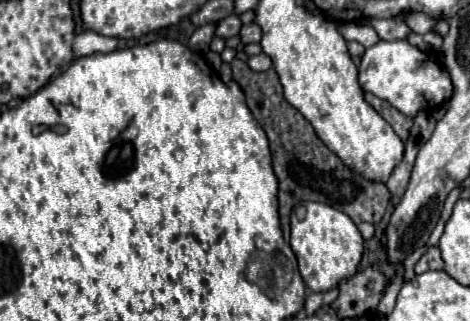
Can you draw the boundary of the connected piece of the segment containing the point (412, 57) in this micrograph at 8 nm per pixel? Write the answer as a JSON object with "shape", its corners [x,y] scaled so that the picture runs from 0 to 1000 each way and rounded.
{"shape":[[[809,125],[779,150],[762,206],[762,249],[779,287],[791,287],[809,312],[826,312],[864,361],[885,361],[889,343],[923,343],[962,299],[953,218],[936,199],[932,174],[898,162],[864,125]]]}

